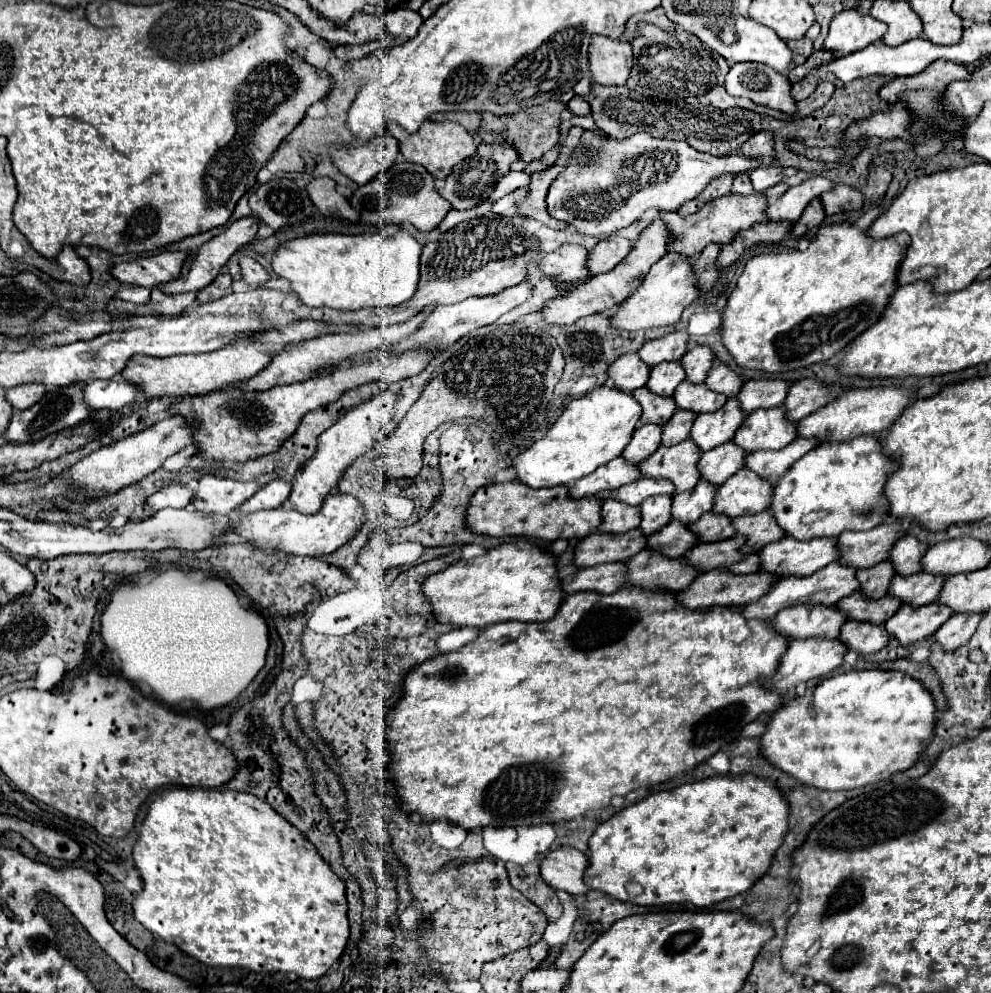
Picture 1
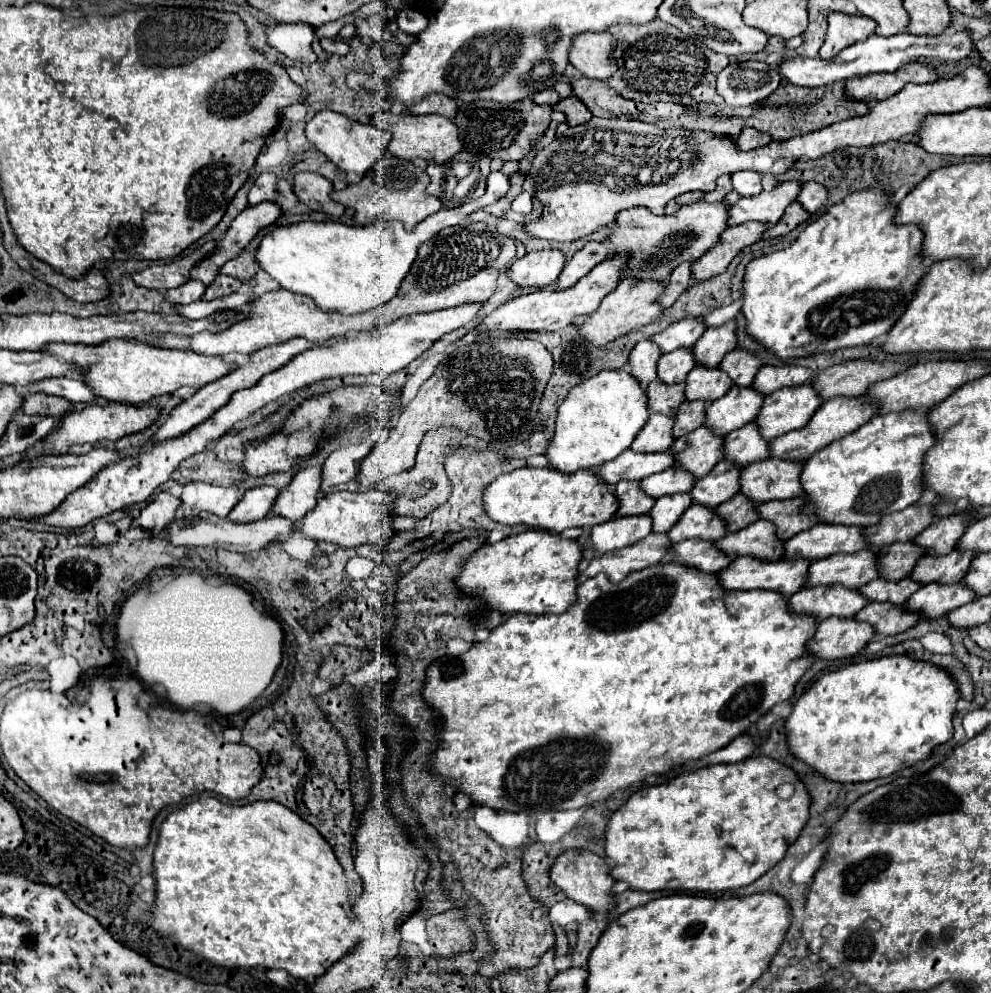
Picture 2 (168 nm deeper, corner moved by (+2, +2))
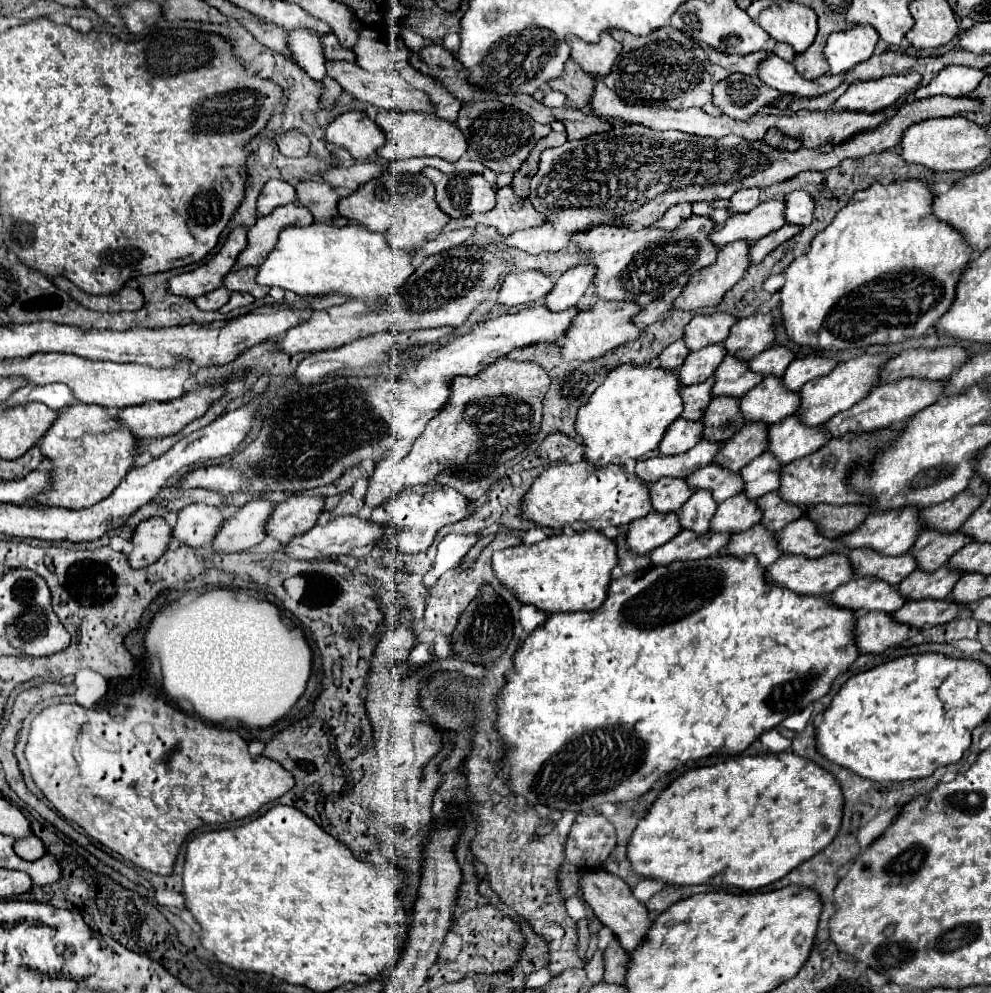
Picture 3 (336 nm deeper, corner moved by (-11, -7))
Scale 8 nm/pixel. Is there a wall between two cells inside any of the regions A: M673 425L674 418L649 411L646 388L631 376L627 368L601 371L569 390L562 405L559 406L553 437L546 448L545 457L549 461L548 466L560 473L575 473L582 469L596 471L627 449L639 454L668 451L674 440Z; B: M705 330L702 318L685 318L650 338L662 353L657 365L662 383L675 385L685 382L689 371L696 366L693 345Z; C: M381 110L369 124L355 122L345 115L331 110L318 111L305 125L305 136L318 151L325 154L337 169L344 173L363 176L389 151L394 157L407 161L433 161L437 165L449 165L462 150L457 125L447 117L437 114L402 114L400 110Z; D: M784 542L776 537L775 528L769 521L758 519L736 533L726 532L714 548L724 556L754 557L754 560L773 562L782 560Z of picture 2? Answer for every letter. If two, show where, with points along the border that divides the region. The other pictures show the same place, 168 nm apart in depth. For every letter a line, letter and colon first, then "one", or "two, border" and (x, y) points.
A: two, border (650, 412), (647, 420), (634, 436), (630, 448)
B: two, border (691, 349), (677, 348), (662, 354)
C: two, border (371, 123), (383, 128), (391, 135), (386, 147), (388, 150)
D: one

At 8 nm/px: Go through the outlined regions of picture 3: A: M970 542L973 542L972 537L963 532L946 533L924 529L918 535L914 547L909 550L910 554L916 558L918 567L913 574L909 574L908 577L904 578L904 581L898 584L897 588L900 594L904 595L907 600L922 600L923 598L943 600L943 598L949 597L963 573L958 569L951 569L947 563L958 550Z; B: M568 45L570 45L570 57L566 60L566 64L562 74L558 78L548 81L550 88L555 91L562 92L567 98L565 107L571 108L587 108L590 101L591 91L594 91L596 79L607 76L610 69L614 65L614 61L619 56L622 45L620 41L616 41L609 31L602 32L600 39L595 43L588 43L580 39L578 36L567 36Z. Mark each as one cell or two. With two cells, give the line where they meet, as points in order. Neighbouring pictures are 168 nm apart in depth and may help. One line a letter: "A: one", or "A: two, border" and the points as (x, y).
A: two, border (946, 565), (941, 565), (933, 571), (917, 568)
B: two, border (570, 57), (583, 69), (595, 79)

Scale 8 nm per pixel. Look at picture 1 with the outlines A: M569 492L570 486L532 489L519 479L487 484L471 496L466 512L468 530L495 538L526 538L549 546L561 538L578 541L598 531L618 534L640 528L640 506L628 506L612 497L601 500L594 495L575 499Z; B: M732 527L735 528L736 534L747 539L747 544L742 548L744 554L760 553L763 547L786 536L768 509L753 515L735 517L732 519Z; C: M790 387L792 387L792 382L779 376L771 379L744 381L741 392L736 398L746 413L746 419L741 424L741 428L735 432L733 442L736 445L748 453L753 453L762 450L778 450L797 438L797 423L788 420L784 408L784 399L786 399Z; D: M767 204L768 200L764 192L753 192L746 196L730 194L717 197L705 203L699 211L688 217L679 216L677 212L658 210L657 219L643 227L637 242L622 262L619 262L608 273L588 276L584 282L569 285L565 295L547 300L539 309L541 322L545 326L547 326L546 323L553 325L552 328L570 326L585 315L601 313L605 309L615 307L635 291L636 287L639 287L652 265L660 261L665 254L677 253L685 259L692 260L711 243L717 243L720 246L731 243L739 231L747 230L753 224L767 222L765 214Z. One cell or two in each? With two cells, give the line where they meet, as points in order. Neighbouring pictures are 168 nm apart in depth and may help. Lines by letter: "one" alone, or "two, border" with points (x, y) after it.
A: two, border (603, 500), (600, 510), (601, 522), (599, 530)
B: one
C: two, border (783, 404), (758, 408), (746, 414)
D: two, border (657, 219), (664, 224), (667, 230), (667, 253)

